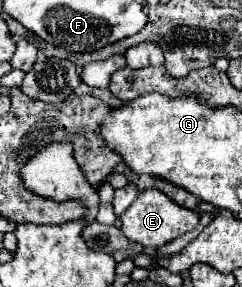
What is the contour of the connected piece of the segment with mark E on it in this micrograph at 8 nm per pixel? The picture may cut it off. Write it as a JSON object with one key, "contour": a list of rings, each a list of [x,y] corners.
{"contour":[[[146,189],[120,215],[120,229],[124,231],[124,235],[130,241],[136,241],[136,243],[144,245],[146,249],[158,249],[158,247],[174,241],[176,237],[182,237],[184,233],[192,231],[198,225],[198,221],[200,221],[200,213],[198,211],[180,207],[178,203],[172,203],[172,199],[168,199],[158,189]]]}

